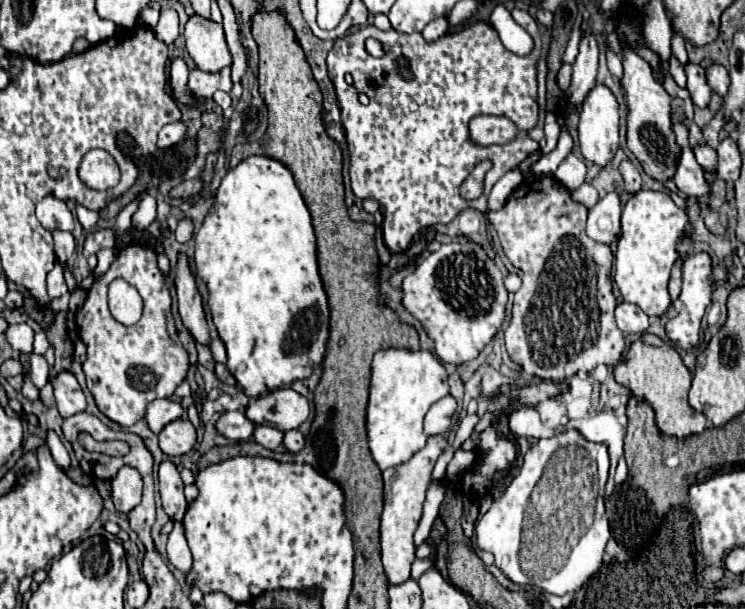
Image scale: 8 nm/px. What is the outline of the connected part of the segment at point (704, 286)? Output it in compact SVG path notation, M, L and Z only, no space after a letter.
M691 253L685 259L683 265L683 291L681 291L681 311L665 323L665 333L673 347L677 349L693 349L699 343L699 325L701 317L711 303L711 293L713 293L713 267L711 267L711 257L707 253Z

